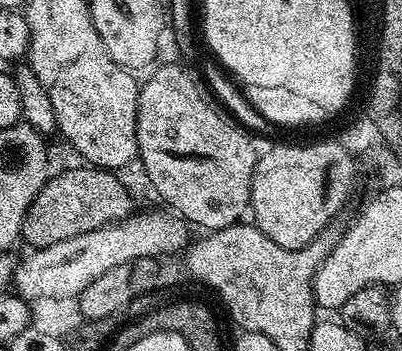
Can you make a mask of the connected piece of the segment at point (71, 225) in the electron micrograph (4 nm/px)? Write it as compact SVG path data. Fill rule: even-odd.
M80 166L62 169L49 178L28 208L21 227L21 237L32 249L46 248L77 234L117 223L132 213L133 200L126 186L110 169Z

